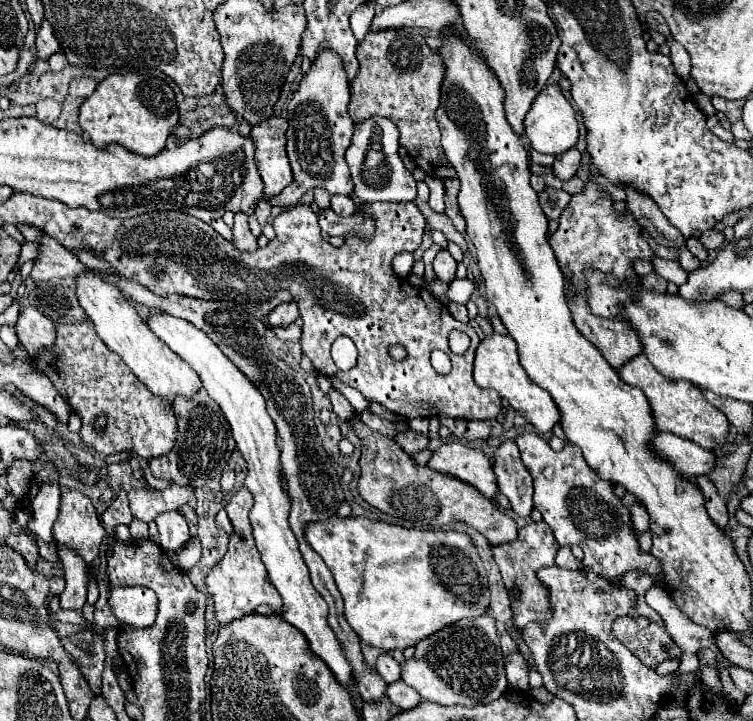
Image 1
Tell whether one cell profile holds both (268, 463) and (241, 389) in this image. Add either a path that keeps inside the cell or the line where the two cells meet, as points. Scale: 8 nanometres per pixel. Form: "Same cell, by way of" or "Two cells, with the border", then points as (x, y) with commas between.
Same cell, by way of (262, 453)

